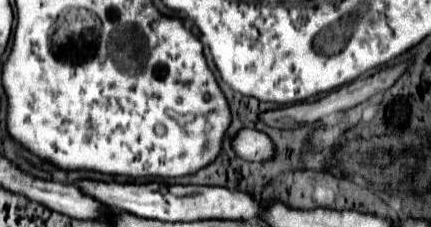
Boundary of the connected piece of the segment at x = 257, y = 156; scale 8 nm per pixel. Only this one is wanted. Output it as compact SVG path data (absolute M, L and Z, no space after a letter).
M241 129L239 135L233 139L233 149L241 159L253 163L267 161L275 155L275 147L271 139L255 129Z

